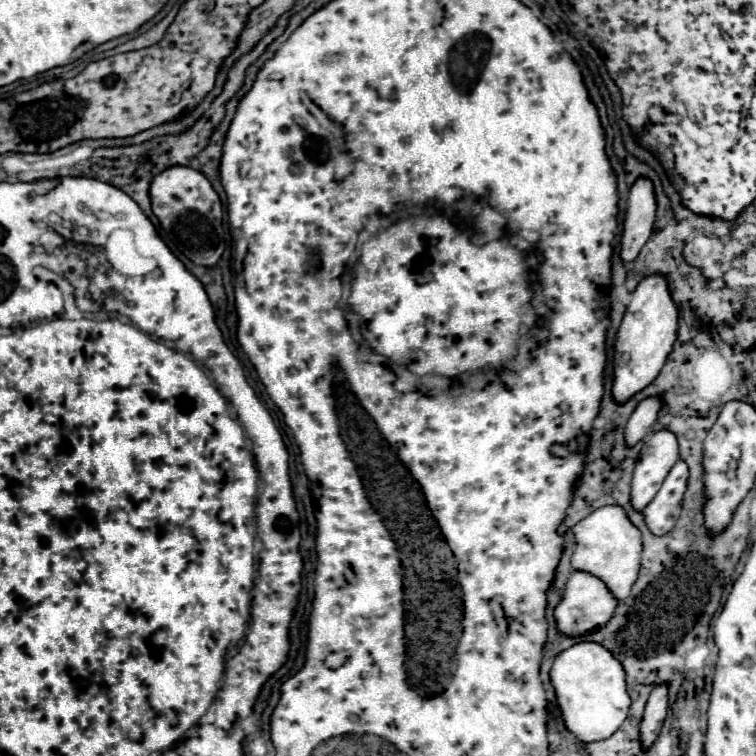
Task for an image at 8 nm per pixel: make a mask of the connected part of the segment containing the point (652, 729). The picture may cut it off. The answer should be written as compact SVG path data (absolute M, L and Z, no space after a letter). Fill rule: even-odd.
M656 686L648 698L642 722L640 722L640 742L642 742L642 750L648 750L654 740L660 734L662 722L666 718L666 710L668 710L668 686Z

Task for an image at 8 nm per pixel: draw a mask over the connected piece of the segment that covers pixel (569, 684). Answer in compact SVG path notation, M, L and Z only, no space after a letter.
M578 642L560 652L550 668L550 680L552 687L545 690L548 702L558 702L566 728L580 742L598 742L612 736L628 716L630 696L626 692L626 672L620 662L596 642Z

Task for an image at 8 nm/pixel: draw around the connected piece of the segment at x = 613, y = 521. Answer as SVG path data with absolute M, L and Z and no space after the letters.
M602 506L574 524L572 532L576 538L576 548L570 558L572 568L600 578L606 588L610 588L616 600L624 600L626 596L630 596L632 584L636 582L640 570L642 538L640 530L628 520L626 512L620 506Z

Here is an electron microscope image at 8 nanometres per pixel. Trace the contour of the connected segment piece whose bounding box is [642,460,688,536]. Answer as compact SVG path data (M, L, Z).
M678 460L670 474L666 476L662 488L654 496L654 500L642 510L644 522L654 536L664 536L670 532L680 516L682 496L688 482L688 466Z

